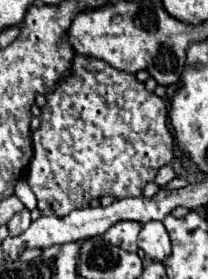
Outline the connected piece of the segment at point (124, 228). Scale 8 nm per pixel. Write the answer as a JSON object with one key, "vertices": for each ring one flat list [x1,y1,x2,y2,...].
{"vertices":[[119,221,117,225,113,225,103,239,125,249,125,251,137,251,137,235,141,231,141,223,137,221]]}

